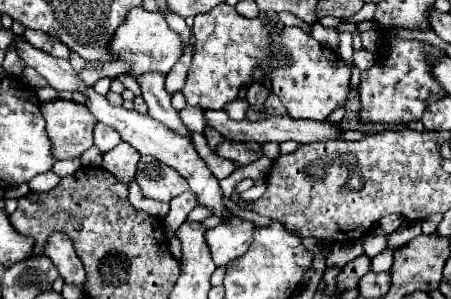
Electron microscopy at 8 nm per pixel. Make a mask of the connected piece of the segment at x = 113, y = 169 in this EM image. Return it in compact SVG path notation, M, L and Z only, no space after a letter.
M118 143L112 151L104 153L104 163L102 167L106 171L110 171L114 177L118 177L118 181L128 183L130 179L134 179L136 175L136 165L138 165L140 153L126 143Z

